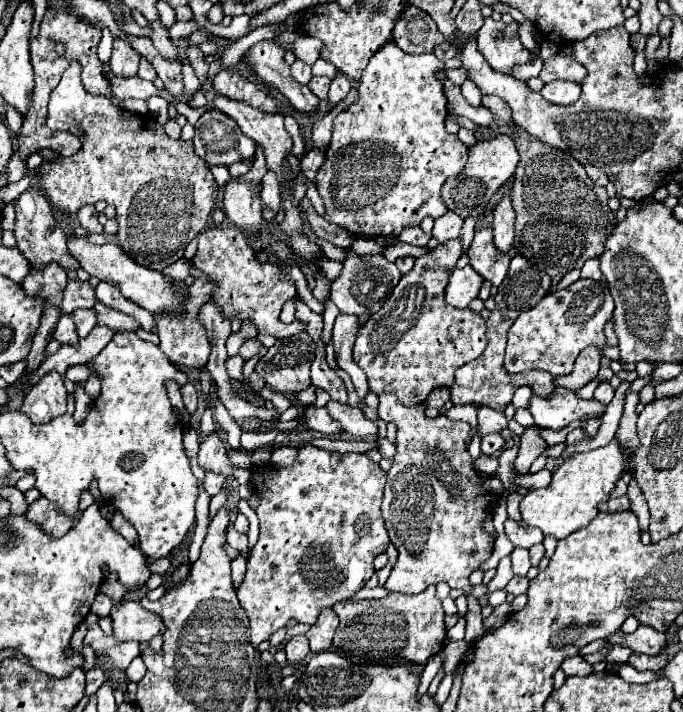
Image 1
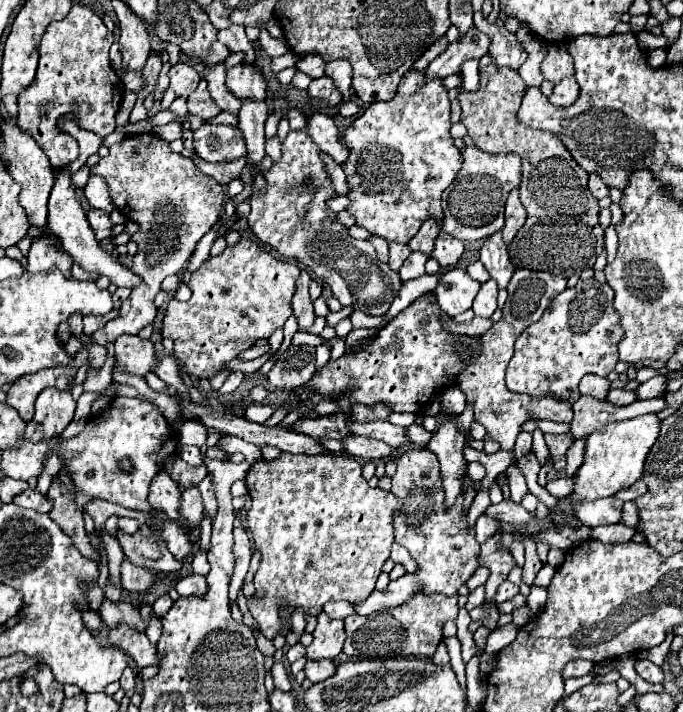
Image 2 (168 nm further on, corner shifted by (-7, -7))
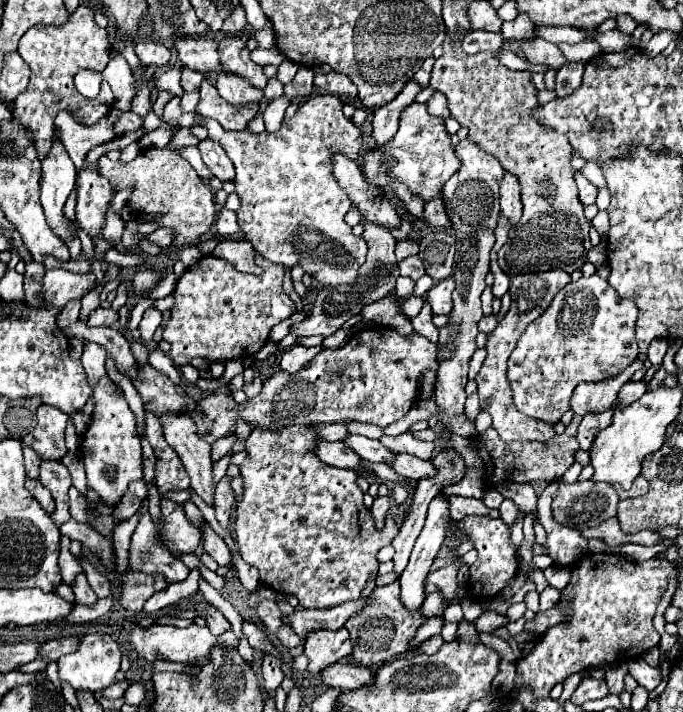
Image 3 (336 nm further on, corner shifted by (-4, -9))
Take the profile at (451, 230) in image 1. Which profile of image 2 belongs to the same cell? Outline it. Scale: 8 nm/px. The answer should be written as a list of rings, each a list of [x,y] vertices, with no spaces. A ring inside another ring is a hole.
[[[440,233],[434,241],[434,249],[430,253],[432,259],[436,259],[440,263],[440,267],[448,267],[448,265],[456,265],[458,259],[464,253],[464,243],[456,237],[450,237],[446,233]]]

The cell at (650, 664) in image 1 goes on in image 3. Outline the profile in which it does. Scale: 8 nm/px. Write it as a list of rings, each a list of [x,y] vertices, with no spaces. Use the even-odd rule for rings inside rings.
[[[643,657],[629,659],[629,673],[635,677],[635,681],[645,687],[647,691],[653,691],[661,683],[661,671],[659,667],[651,667],[645,663]]]

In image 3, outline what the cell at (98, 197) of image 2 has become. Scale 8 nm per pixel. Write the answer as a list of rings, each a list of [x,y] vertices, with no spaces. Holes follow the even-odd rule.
[[[139,41],[135,43],[135,53],[141,59],[143,65],[165,65],[169,63],[169,49],[163,43],[153,43],[153,41]]]

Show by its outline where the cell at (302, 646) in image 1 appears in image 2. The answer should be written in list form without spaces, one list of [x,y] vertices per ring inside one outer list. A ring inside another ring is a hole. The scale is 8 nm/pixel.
[[[324,659],[324,661],[308,661],[306,663],[306,679],[310,679],[312,683],[320,683],[328,677],[332,677],[336,673],[336,663],[332,659]]]

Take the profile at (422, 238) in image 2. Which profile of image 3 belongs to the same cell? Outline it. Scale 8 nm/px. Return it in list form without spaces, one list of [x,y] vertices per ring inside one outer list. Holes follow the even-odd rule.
[[[437,195],[433,201],[425,203],[425,215],[423,215],[423,223],[425,223],[425,225],[431,225],[431,227],[437,227],[437,229],[451,227],[449,217],[447,217],[445,207],[443,207],[443,201],[441,201],[441,195]]]

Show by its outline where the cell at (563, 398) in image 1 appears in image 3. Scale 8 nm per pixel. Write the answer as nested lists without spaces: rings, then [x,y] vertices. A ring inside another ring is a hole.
[[[603,411],[603,413],[593,413],[593,415],[583,415],[583,421],[579,425],[579,433],[577,433],[577,441],[581,445],[581,449],[591,449],[591,443],[597,435],[597,431],[601,431],[603,427],[607,427],[613,419],[613,411]]]

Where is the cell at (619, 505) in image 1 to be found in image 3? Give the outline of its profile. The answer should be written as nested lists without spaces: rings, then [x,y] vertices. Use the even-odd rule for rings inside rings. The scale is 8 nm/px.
[[[563,483],[553,499],[553,517],[573,529],[597,527],[617,515],[617,503],[619,495],[609,483]]]

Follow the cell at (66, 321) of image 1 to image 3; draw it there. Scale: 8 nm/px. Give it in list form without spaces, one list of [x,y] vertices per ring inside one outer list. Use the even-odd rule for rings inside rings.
[[[71,301],[65,305],[65,309],[57,315],[57,325],[61,329],[69,327],[69,325],[75,325],[77,319],[79,319],[79,309],[81,309],[81,303],[79,301]]]

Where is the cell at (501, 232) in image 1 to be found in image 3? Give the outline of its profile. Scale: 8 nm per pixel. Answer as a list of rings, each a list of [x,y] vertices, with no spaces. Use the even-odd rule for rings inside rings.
[[[507,173],[501,181],[501,213],[515,225],[521,219],[521,187],[515,175]]]

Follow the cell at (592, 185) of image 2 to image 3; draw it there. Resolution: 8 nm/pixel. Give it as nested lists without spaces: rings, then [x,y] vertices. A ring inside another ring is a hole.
[[[581,171],[577,175],[577,187],[579,187],[579,201],[583,205],[593,205],[597,199],[597,185],[593,185]]]

